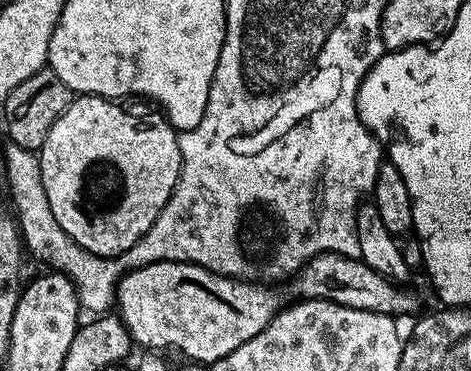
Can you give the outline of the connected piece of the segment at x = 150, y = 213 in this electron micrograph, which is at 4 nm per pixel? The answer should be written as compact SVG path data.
M73 96L66 111L62 111L62 115L58 115L54 127L50 127L50 135L46 135L42 147L38 150L42 167L42 187L46 187L46 200L50 202L50 211L54 215L54 219L58 219L58 227L62 227L62 231L66 235L70 235L70 239L74 239L74 243L78 243L98 259L104 259L104 257L115 259L119 253L130 251L130 247L134 247L134 243L138 243L138 239L142 239L142 235L146 235L146 231L150 231L150 227L158 219L162 207L166 207L170 195L176 189L180 174L180 138L168 118L159 112L134 115L118 105L121 104L107 97Z

